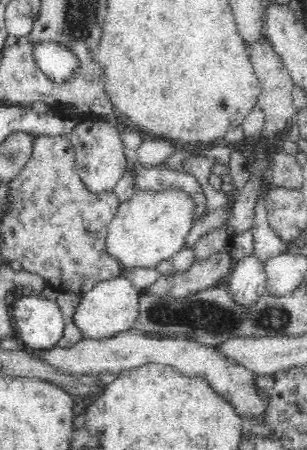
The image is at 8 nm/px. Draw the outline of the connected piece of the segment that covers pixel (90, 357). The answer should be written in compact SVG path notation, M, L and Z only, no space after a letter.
M131 328L112 338L82 338L69 348L60 347L56 344L53 347L36 349L19 343L17 351L23 355L29 355L35 363L43 363L61 373L71 375L93 375L93 373L105 371L119 375L123 370L140 367L148 362L172 364L173 367L181 369L181 372L189 376L209 376L209 380L213 381L213 388L224 392L224 395L232 400L237 413L243 417L247 417L246 414L259 413L259 409L262 407L262 401L254 393L253 384L250 384L250 380L253 378L251 371L239 363L235 363L235 361L222 359L222 356L218 355L211 346L205 346L189 339L180 339L179 337L155 339Z

